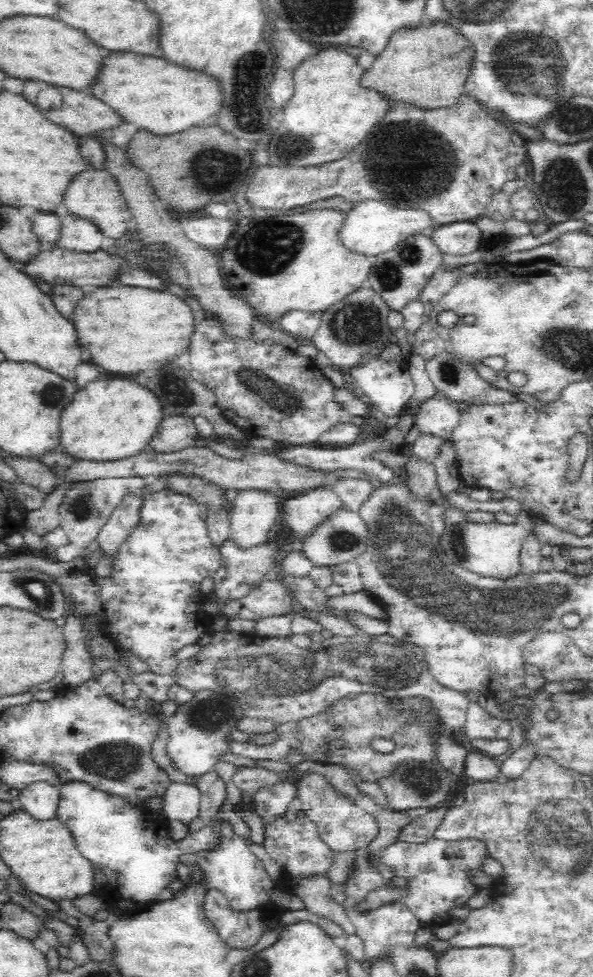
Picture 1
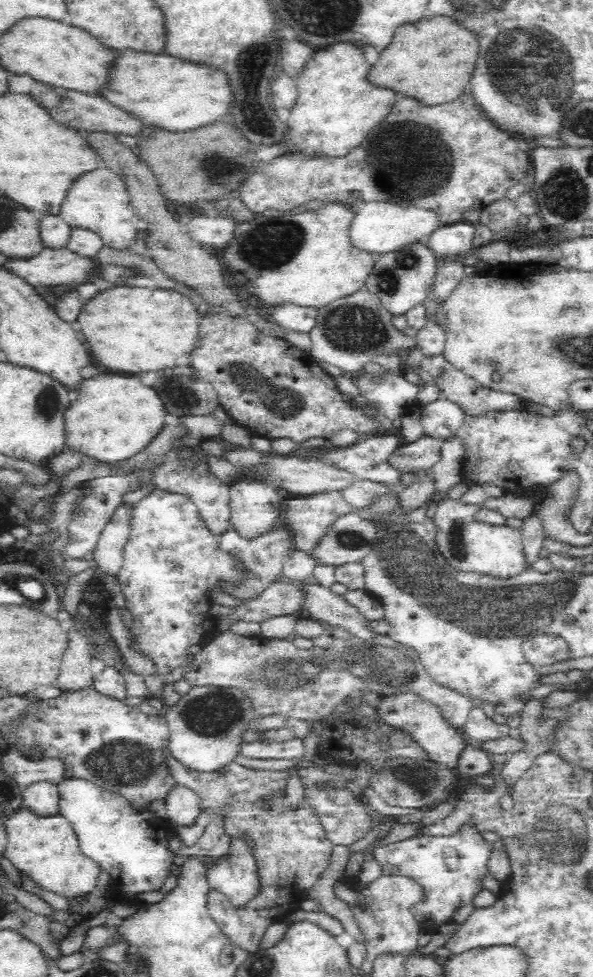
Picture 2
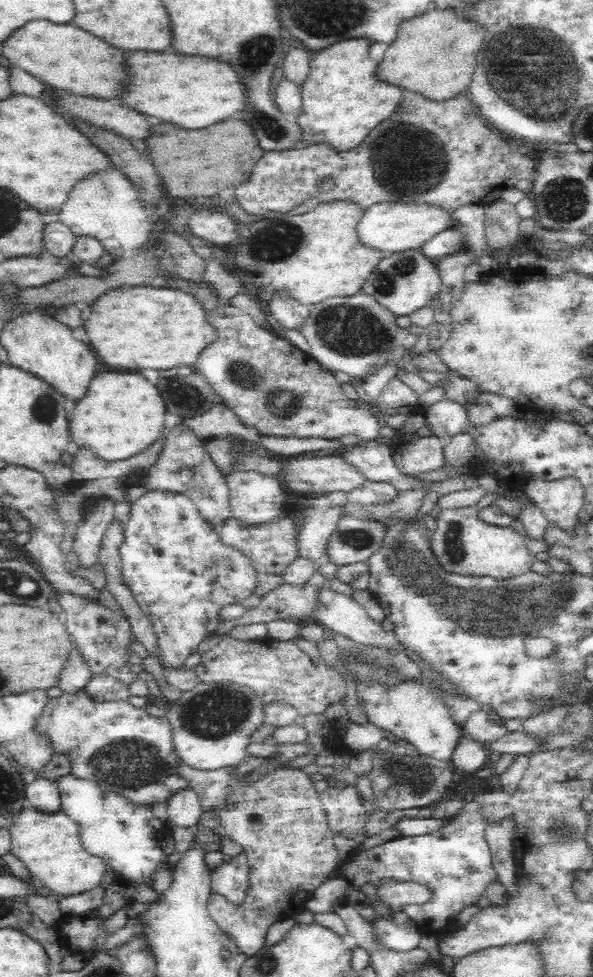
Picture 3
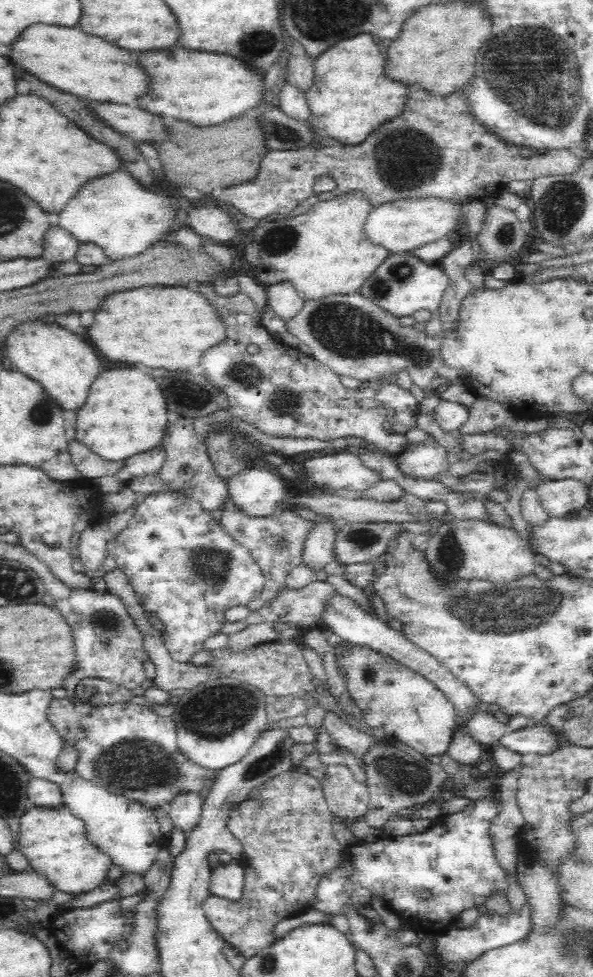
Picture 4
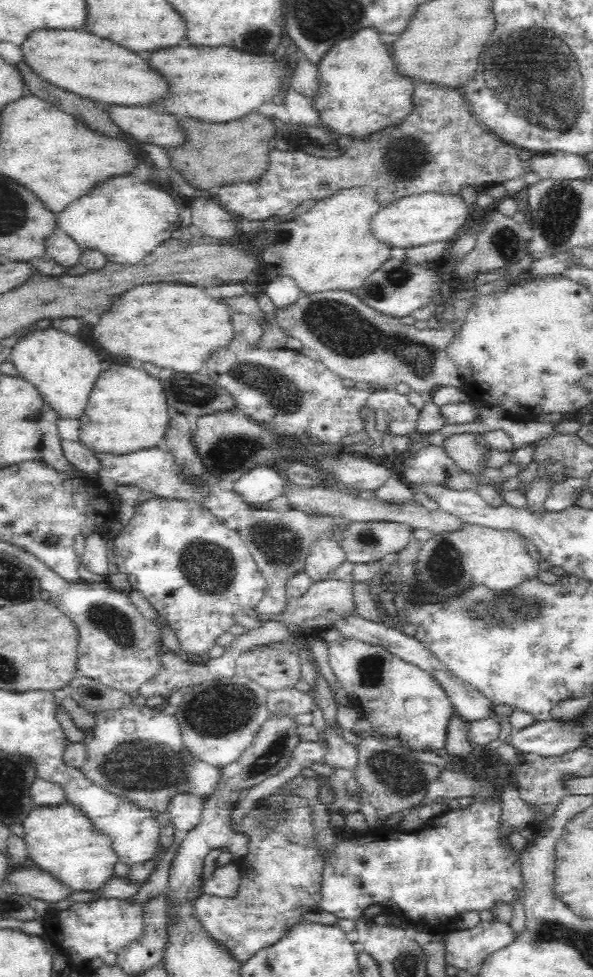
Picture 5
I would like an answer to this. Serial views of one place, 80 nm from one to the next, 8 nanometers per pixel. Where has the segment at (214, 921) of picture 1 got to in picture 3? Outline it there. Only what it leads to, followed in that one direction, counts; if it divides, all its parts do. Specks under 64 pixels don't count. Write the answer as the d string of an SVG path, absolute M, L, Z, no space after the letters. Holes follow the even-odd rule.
M178 761L175 769L176 774L196 791L203 812L209 812L213 818L218 818L223 834L228 836L230 841L242 846L243 852L248 856L251 867L251 888L245 902L232 905L225 896L212 893L207 900L207 910L209 916L238 945L240 951L248 957L252 956L264 947L267 930L276 922L300 914L304 910L306 899L338 867L335 838L328 828L315 783L304 771L290 767L268 771L256 780L247 781L238 777L236 765L205 771Z

